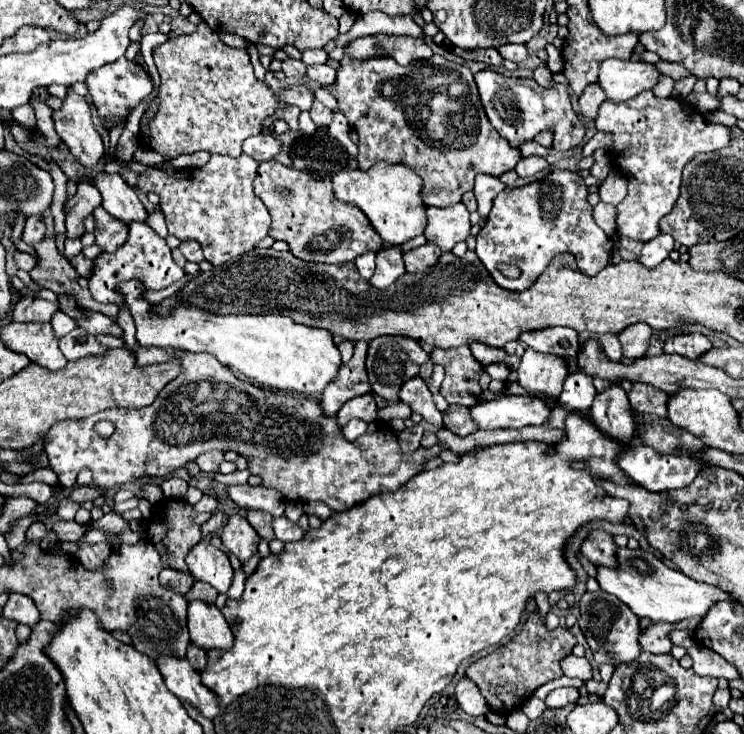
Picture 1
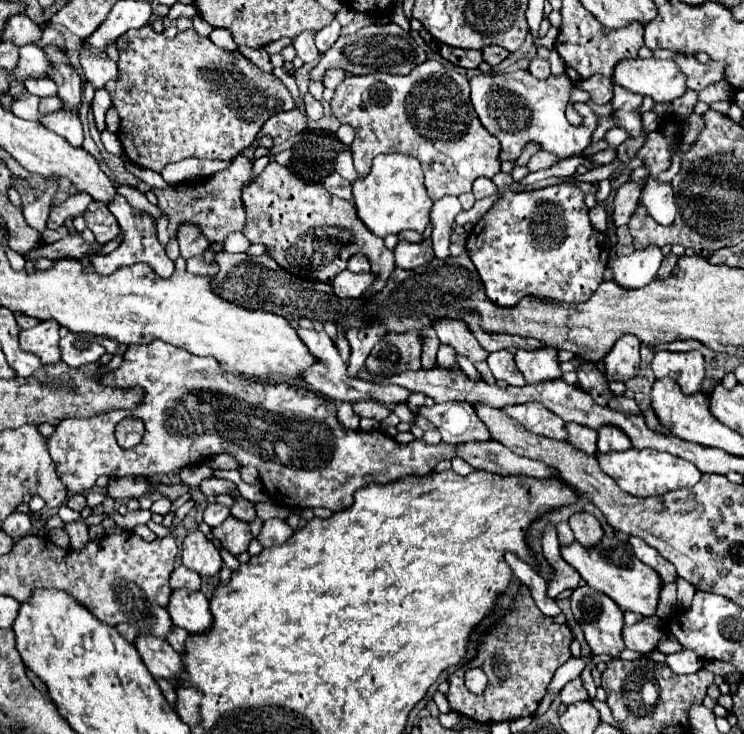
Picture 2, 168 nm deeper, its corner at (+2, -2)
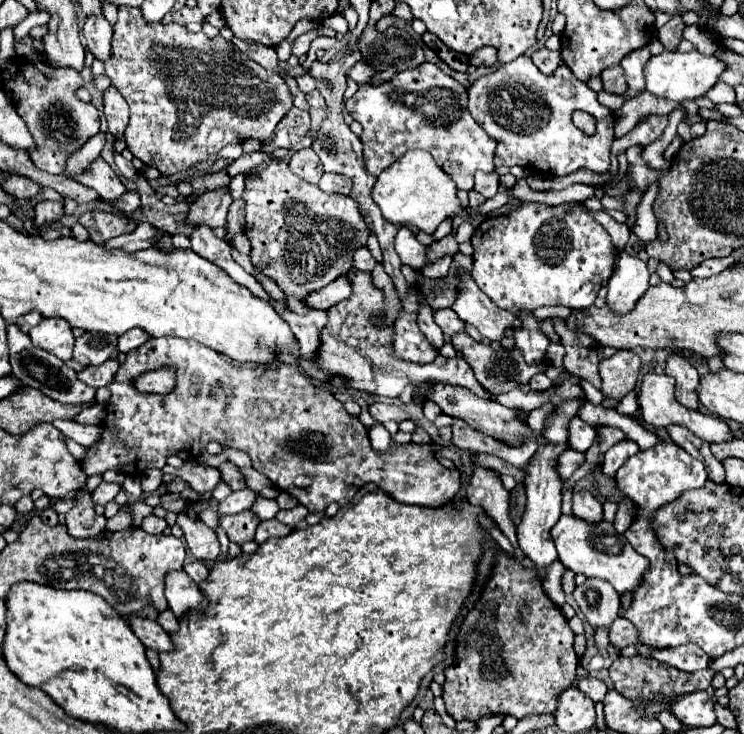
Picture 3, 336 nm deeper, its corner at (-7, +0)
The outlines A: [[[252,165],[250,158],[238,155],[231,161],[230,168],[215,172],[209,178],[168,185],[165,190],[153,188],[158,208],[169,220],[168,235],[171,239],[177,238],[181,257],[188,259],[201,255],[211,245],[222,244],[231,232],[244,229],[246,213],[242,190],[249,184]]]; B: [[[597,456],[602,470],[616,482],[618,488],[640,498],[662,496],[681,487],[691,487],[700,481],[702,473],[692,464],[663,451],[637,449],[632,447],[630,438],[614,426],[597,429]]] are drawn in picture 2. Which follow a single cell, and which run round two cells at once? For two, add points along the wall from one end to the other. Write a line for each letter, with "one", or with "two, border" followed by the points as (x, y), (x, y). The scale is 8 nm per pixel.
A: two, border (175, 236), (177, 230), (183, 224), (194, 224), (210, 245)
B: two, border (632, 447), (624, 450), (597, 453)

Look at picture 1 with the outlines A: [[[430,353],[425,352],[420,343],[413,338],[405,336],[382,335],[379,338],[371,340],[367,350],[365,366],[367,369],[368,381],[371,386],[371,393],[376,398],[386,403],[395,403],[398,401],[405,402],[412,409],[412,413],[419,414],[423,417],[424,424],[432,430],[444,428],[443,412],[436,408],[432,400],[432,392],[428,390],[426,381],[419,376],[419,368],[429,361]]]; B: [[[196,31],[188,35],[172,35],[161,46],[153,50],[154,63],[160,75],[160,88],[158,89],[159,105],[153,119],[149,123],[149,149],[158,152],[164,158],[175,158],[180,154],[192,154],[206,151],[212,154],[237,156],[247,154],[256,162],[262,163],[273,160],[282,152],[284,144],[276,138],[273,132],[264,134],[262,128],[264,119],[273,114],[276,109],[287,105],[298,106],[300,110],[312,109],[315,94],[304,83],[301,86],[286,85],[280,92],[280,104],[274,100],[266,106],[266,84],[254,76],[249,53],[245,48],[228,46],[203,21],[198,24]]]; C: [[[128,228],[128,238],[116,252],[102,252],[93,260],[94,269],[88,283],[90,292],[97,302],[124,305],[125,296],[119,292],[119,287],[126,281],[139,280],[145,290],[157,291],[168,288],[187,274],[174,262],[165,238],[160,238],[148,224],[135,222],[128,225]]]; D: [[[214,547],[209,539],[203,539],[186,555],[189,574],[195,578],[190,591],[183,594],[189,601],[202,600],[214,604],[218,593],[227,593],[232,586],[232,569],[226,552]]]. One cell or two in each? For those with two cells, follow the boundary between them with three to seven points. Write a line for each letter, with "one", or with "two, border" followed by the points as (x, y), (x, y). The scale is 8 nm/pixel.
A: two, border (418, 376), (411, 377), (399, 388), (396, 395), (400, 400)
B: two, border (262, 132), (255, 133), (242, 144), (243, 152)
C: one
D: two, border (195, 581), (201, 580), (209, 583), (219, 592)

